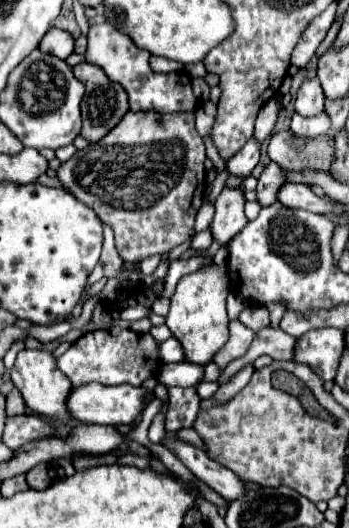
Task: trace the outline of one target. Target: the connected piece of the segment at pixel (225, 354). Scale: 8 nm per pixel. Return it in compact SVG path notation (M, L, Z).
M230 323L230 337L226 341L226 345L214 355L214 363L224 369L232 359L238 359L240 355L244 355L248 351L252 343L252 329L248 329L242 323Z

